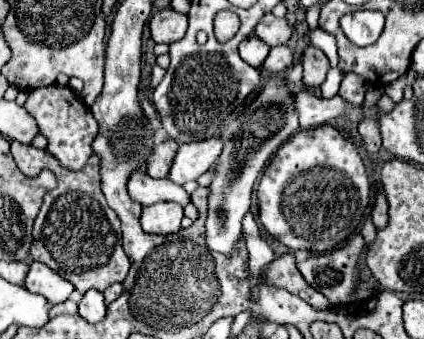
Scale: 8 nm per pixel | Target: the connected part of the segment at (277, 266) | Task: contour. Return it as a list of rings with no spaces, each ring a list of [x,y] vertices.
[[[284,254],[276,260],[272,260],[264,268],[264,282],[270,284],[270,286],[276,286],[276,288],[284,288],[290,294],[296,294],[296,296],[304,298],[316,310],[330,308],[328,300],[318,290],[314,290],[310,284],[306,284],[306,280],[302,278],[302,274],[298,272],[298,268],[294,264],[292,254]]]

